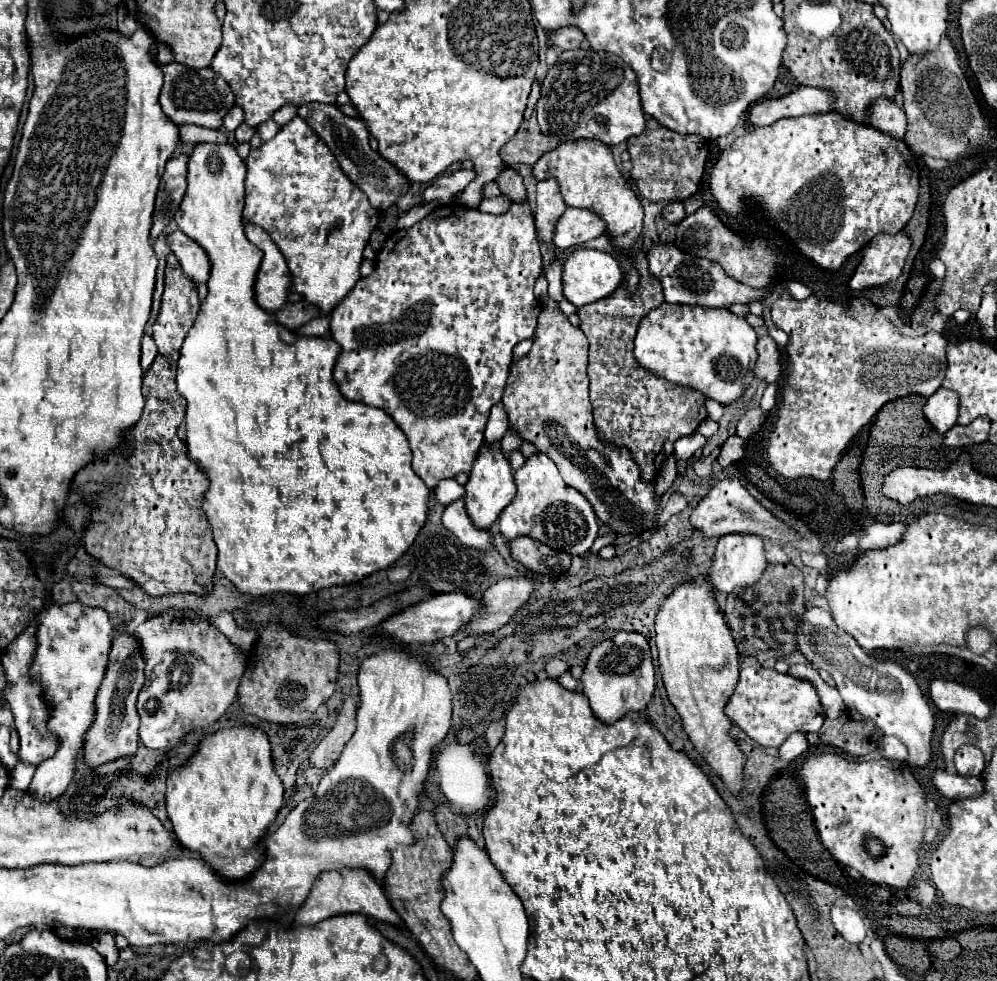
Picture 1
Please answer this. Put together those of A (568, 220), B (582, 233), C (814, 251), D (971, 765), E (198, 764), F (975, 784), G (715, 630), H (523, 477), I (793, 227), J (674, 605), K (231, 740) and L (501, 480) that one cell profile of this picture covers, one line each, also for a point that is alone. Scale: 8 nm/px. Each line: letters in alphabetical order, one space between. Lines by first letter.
A B
C I
D
E K
F
G J
H
L

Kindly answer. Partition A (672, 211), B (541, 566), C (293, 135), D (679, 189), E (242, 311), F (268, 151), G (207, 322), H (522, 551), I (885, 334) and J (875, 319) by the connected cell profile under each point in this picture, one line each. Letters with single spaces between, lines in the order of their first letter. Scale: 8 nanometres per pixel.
A
B H
C F
D
E G
I J

